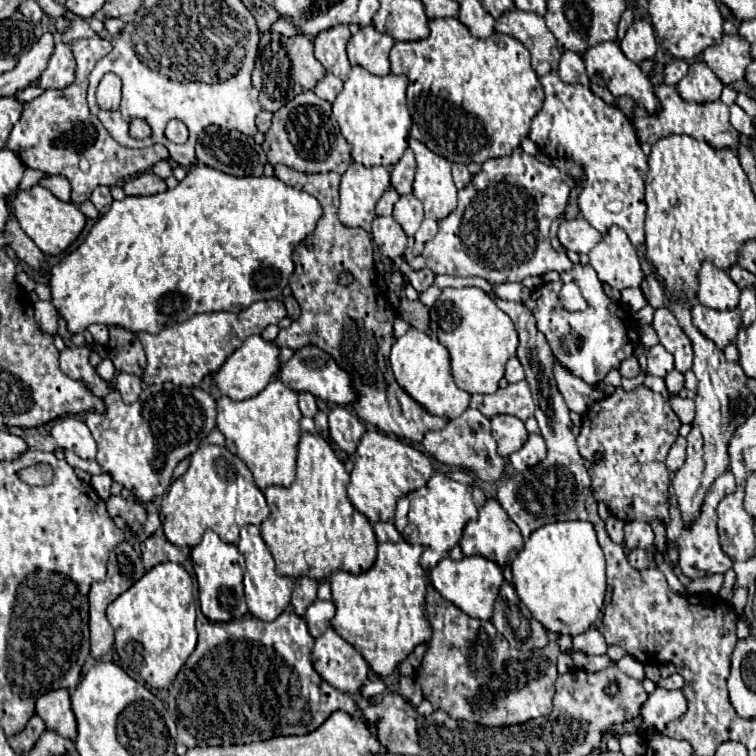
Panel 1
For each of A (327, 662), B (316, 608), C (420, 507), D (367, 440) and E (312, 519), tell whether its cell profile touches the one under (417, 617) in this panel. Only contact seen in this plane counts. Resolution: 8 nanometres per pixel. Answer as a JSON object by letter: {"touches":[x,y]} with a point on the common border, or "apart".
{"A":{"touches":[352,646]},"B":{"touches":[335,611]},"C":{"touches":[421,553]},"D":"apart","E":{"touches":[360,572]}}

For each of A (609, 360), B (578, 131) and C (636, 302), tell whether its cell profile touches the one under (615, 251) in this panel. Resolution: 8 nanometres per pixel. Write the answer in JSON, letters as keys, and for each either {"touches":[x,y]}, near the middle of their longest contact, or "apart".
{"A":{"touches":[596,273]},"B":{"touches":[625,234]},"C":{"touches":[630,287]}}

